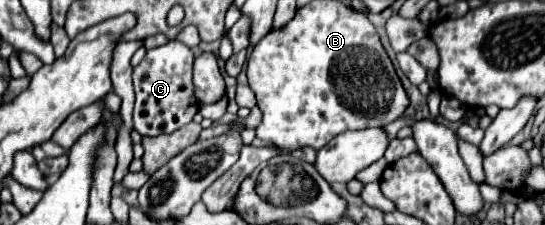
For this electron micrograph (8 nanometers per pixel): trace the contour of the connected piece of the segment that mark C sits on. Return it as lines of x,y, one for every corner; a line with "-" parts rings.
173,39
161,47
149,49
143,61
133,69
133,85
135,85
135,111
133,111
133,127
141,135
161,135
173,133
179,127
187,125
197,113
199,105
193,99
193,51
181,41

